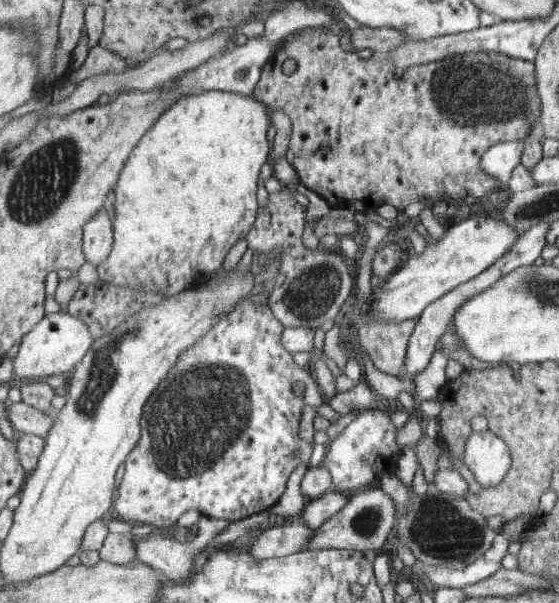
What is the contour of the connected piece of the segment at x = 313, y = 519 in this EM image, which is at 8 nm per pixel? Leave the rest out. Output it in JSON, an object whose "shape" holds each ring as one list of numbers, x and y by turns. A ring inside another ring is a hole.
{"shape":[[335,490,321,498,309,500,303,511,304,522,313,529,319,529,348,503,351,496,337,493]]}

